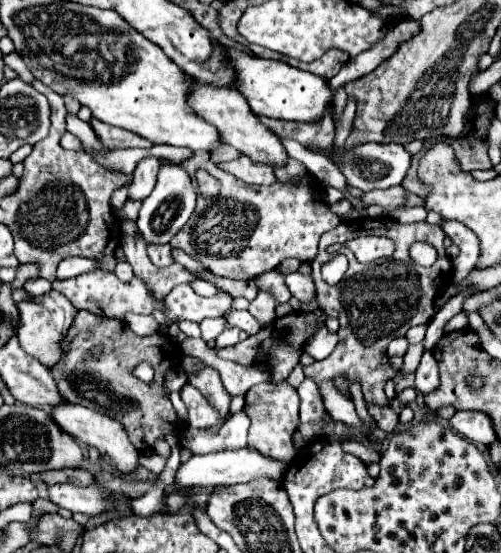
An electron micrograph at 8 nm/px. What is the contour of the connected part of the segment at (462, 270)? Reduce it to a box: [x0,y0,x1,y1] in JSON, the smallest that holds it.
[443,221,481,283]

